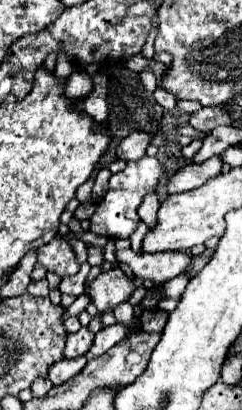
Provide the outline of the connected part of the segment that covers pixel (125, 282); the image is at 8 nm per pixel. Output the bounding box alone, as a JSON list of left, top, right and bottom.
[87,266,135,334]

